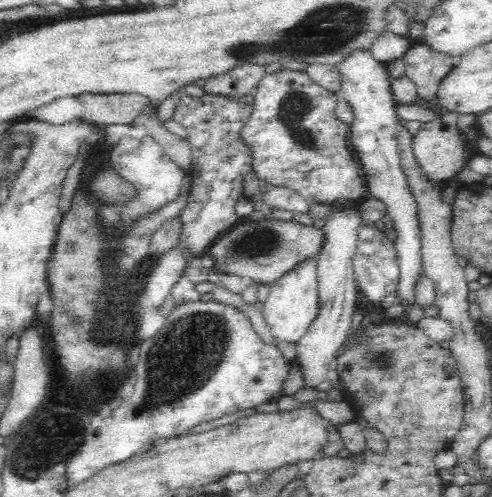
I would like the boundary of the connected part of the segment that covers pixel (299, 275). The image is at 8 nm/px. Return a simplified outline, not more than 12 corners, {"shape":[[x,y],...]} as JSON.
{"shape":[[315,262],[270,283],[259,305],[276,342],[304,336],[317,311]]}

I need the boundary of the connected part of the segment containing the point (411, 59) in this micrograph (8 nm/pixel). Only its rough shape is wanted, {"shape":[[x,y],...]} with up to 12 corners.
{"shape":[[428,44],[401,57],[419,101],[432,100],[452,57]]}

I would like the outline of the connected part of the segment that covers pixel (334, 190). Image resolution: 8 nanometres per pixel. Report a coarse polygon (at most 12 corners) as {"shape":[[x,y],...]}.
{"shape":[[262,71],[239,135],[253,171],[310,204],[372,196],[339,92]]}

